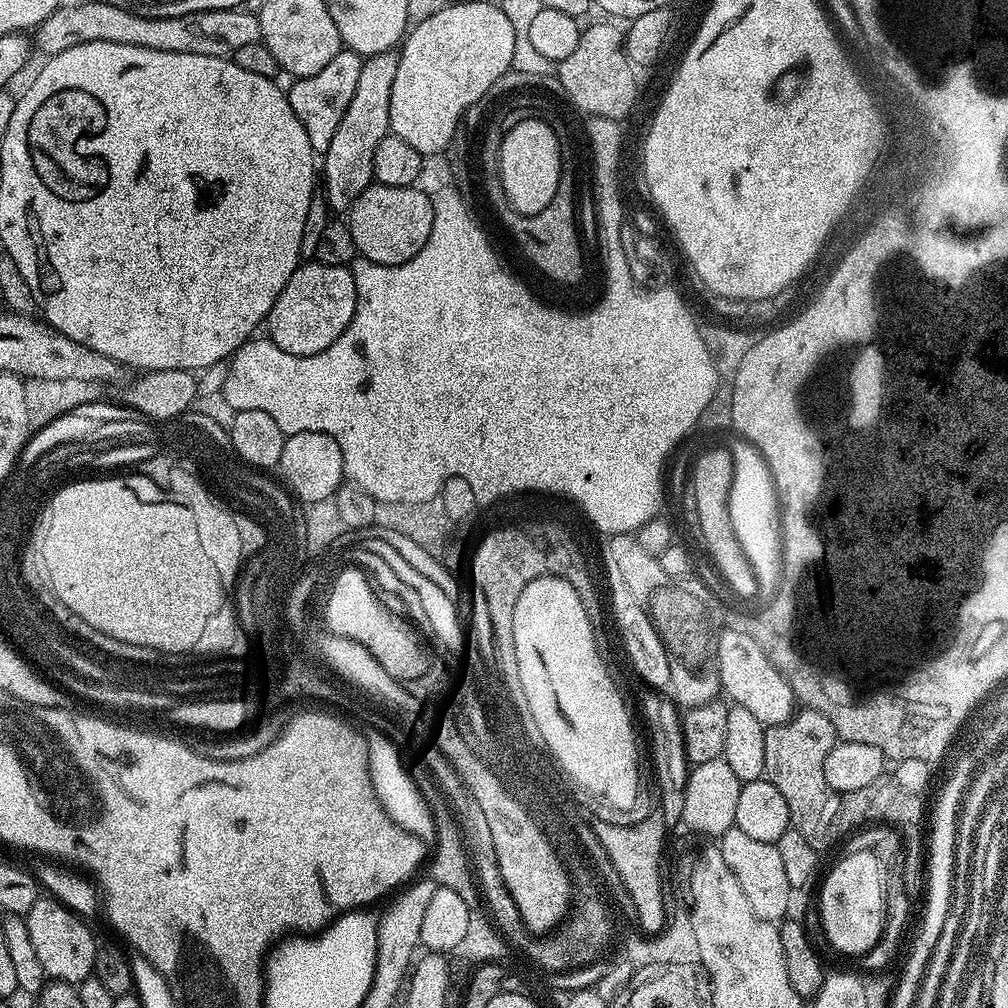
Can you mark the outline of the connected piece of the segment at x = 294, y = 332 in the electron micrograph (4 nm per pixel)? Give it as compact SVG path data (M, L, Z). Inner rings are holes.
M301 262L290 274L290 282L282 286L282 294L274 302L266 321L267 335L275 342L279 348L286 350L286 354L295 356L313 356L326 346L330 346L350 326L350 318L356 309L356 287L352 277L351 267L330 266L319 262Z

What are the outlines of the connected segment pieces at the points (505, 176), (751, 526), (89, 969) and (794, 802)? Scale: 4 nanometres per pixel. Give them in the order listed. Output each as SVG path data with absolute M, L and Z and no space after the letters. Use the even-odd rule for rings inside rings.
M547 119L522 120L503 133L499 153L501 184L508 199L507 207L518 216L538 214L545 210L558 188L562 167L561 137L556 136Z
M735 440L736 468L730 472L730 498L728 509L734 526L734 534L746 554L761 589L777 587L780 579L782 533L780 530L780 502L776 499L776 487L768 469L768 463L760 455L753 441Z
M41 898L34 902L26 919L30 943L42 961L45 977L79 986L87 976L93 975L98 945L80 916L53 898Z
M801 707L790 719L781 724L769 724L764 729L766 738L766 762L764 776L786 798L786 810L790 810L791 827L806 838L806 842L823 846L828 831L834 828L839 814L841 793L826 782L826 754L838 742L830 718L813 708Z

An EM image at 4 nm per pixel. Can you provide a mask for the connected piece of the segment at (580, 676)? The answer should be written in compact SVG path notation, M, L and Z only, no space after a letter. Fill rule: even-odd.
M545 574L534 578L522 590L518 597L518 606L513 614L514 626L514 650L518 650L518 678L522 678L522 687L526 690L527 701L530 704L530 711L534 714L534 719L538 722L538 727L543 731L543 737L552 751L552 756L559 764L560 771L573 785L585 788L588 796L597 796L609 802L610 806L625 810L629 806L634 806L641 799L640 796L640 772L636 769L636 736L632 733L632 720L628 717L628 708L624 705L624 700L620 697L620 692L616 689L616 684L612 681L612 676L608 673L608 668L604 665L601 649L596 646L596 639L590 626L590 618L586 618L586 606L582 606L582 598L578 598L578 590L570 586L560 576Z

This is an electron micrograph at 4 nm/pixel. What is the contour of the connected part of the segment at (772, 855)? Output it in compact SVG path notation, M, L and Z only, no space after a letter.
M732 827L719 837L718 847L726 866L734 870L734 878L738 878L738 886L742 886L746 902L750 902L750 910L754 910L754 914L758 914L758 918L763 920L783 921L789 915L788 903L791 902L794 892L786 882L782 858L775 844L758 842L755 838L748 837L742 830Z

